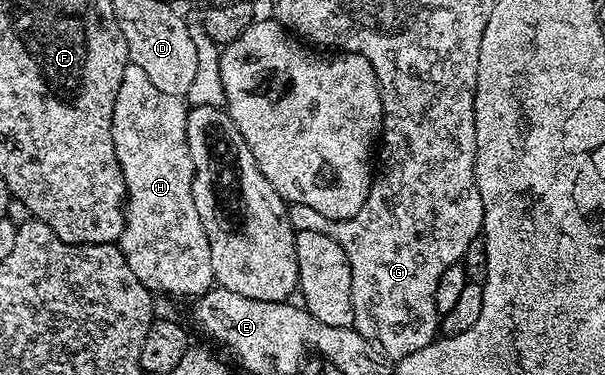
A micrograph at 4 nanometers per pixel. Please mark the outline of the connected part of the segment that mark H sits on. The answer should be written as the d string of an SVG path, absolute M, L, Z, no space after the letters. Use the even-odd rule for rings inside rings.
M127 65L114 102L112 141L126 186L120 250L128 269L132 269L135 277L152 293L163 291L166 295L197 297L211 290L214 274L206 234L194 209L194 195L190 191L194 168L190 166L190 154L186 148L186 112L179 96L160 93L140 68Z

